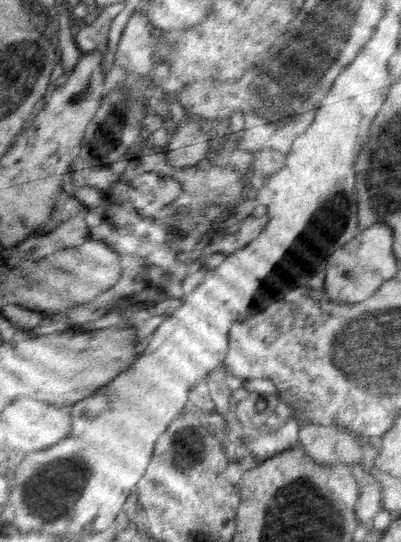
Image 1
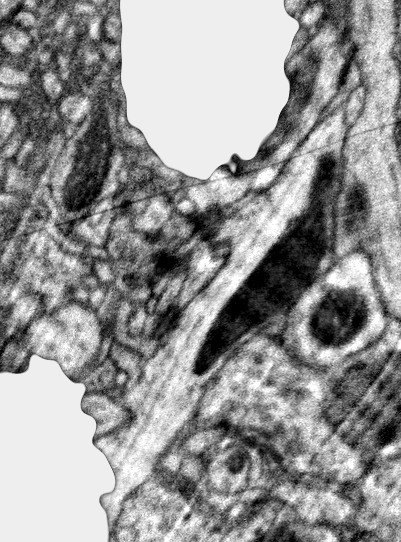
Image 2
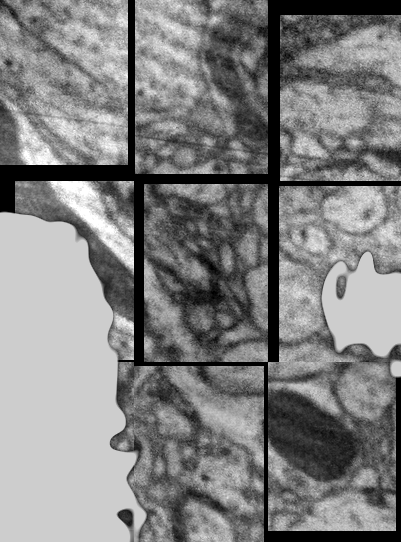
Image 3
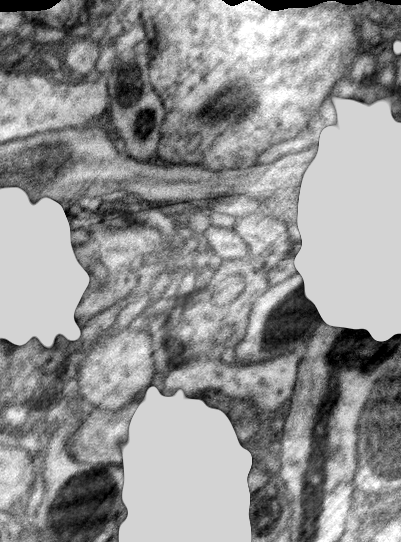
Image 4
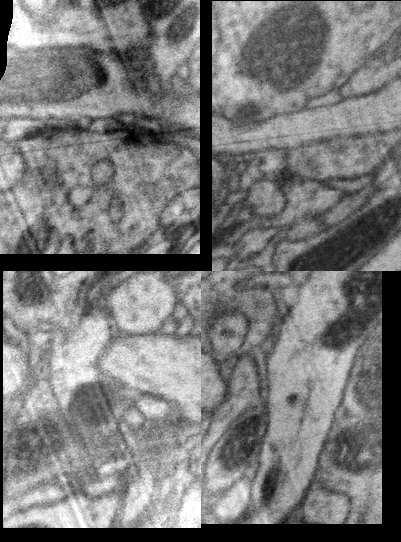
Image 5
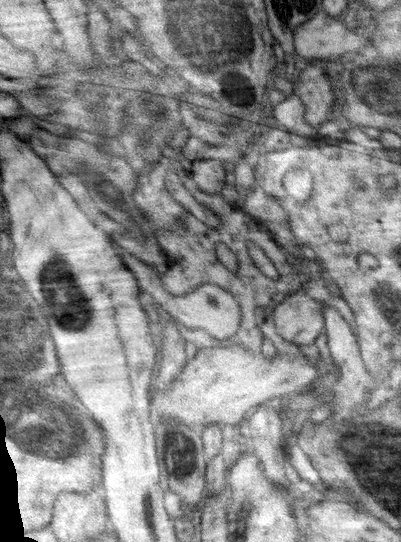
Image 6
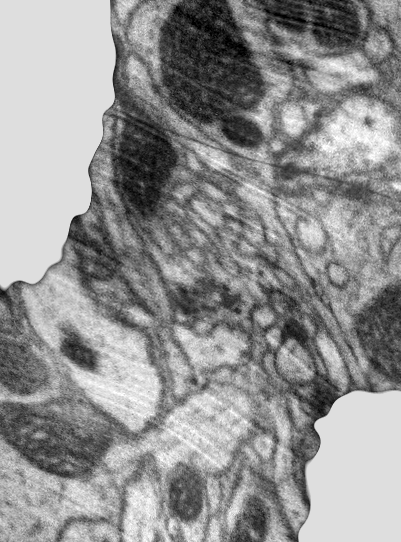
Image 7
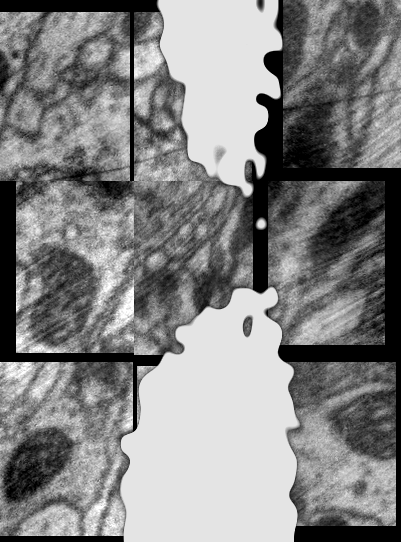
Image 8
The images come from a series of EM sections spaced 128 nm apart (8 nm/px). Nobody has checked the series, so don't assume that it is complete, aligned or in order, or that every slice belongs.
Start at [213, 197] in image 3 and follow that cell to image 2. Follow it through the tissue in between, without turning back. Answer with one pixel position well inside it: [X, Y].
[158, 212]

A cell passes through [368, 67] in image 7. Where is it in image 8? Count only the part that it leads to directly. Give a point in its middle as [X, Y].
[142, 60]

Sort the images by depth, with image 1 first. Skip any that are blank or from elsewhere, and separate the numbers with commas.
1, 2, 3, 4, 5, 6, 7, 8

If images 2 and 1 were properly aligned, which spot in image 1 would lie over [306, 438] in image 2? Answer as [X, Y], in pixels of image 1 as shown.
[327, 390]

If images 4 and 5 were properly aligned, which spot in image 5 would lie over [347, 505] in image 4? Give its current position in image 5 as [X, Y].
[322, 436]

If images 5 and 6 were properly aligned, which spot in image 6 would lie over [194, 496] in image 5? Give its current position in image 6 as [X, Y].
[225, 486]

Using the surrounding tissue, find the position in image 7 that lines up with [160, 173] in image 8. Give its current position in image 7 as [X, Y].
[281, 184]

